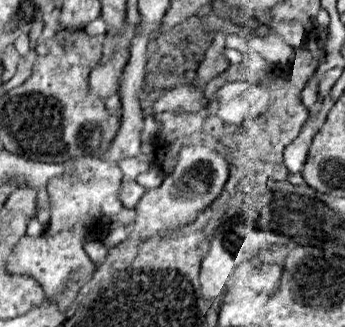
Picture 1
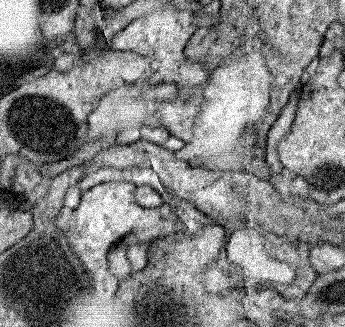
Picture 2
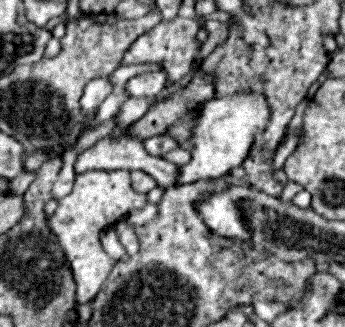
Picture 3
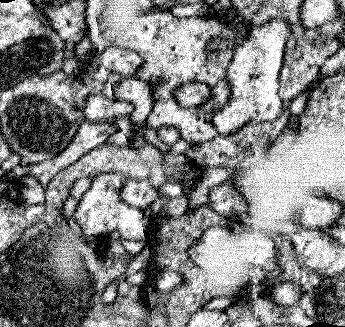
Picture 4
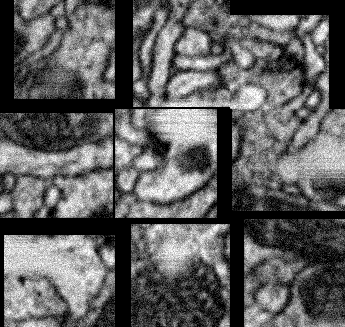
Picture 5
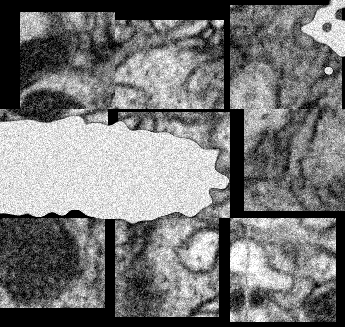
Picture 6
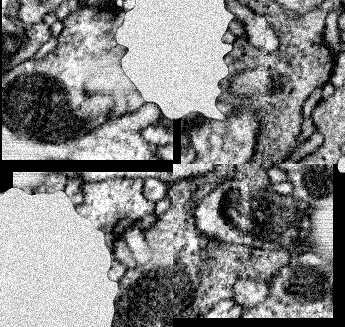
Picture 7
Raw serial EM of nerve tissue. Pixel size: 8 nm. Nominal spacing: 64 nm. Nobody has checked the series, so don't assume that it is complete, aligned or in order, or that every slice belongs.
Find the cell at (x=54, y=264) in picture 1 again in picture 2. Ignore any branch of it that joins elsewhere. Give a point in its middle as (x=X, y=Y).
(x=107, y=213)

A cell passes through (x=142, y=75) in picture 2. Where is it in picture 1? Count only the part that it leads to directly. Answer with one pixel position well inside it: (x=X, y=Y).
(x=184, y=98)

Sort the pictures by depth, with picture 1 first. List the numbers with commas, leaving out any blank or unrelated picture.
1, 5, 7, 3, 2, 6, 4

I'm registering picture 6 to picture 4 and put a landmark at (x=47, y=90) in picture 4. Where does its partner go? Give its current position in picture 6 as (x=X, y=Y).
(x=65, y=86)

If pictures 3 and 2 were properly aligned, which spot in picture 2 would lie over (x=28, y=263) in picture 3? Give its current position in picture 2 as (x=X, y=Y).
(x=35, y=278)

